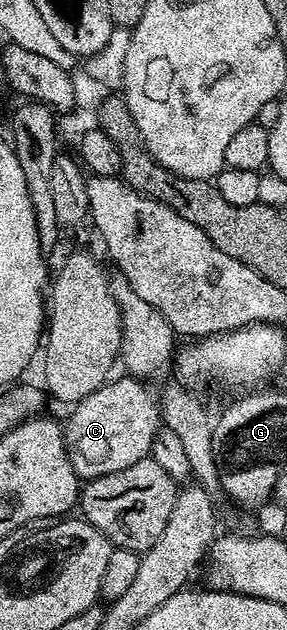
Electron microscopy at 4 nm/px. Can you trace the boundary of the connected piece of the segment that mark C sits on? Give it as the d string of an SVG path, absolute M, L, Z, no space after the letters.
M122 375L119 381L107 380L92 395L77 402L70 413L70 418L64 421L66 434L66 454L72 463L79 479L103 477L116 471L124 471L124 467L132 467L132 463L147 460L151 449L160 432L160 401L145 389L143 382L133 375Z

